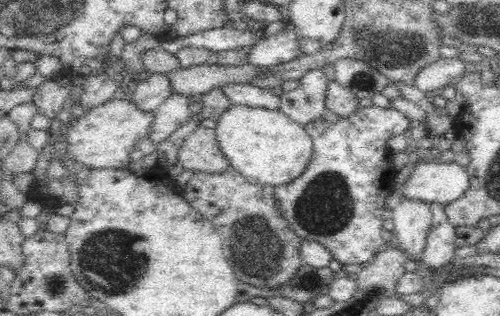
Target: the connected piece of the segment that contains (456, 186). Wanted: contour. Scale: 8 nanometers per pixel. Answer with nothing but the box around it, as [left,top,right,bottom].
[402,160,470,205]

